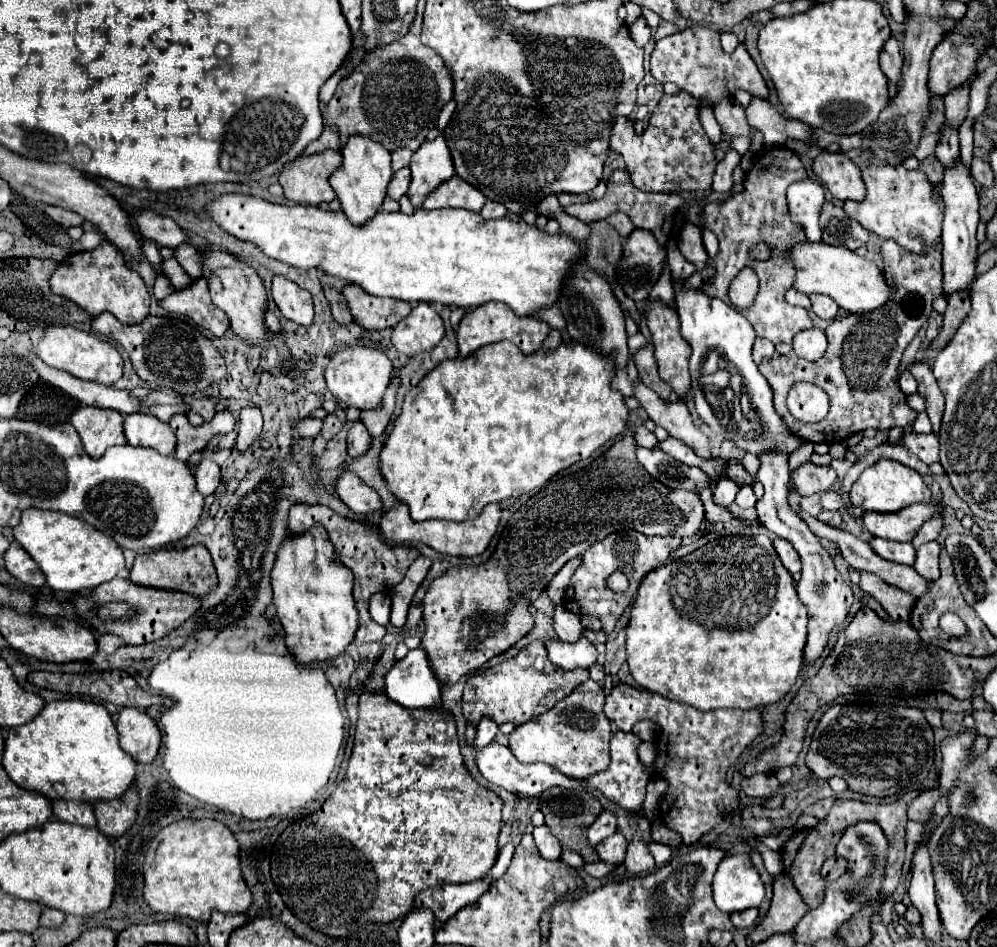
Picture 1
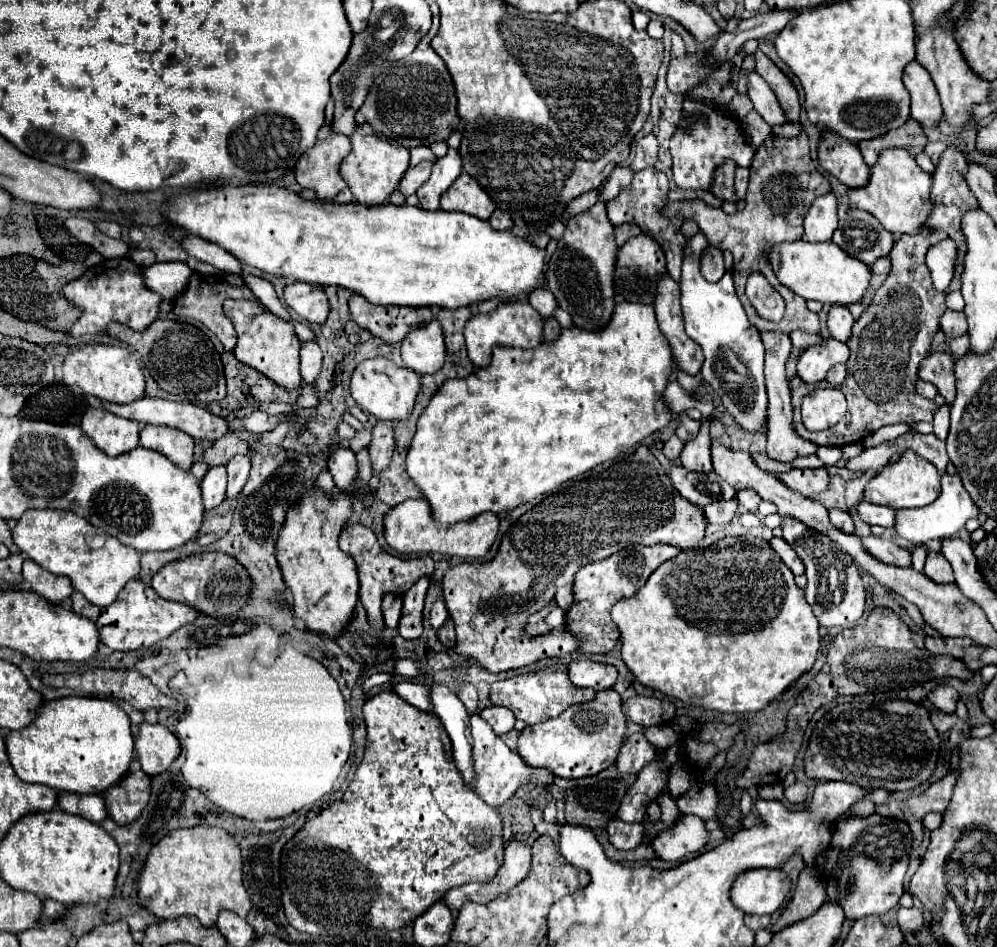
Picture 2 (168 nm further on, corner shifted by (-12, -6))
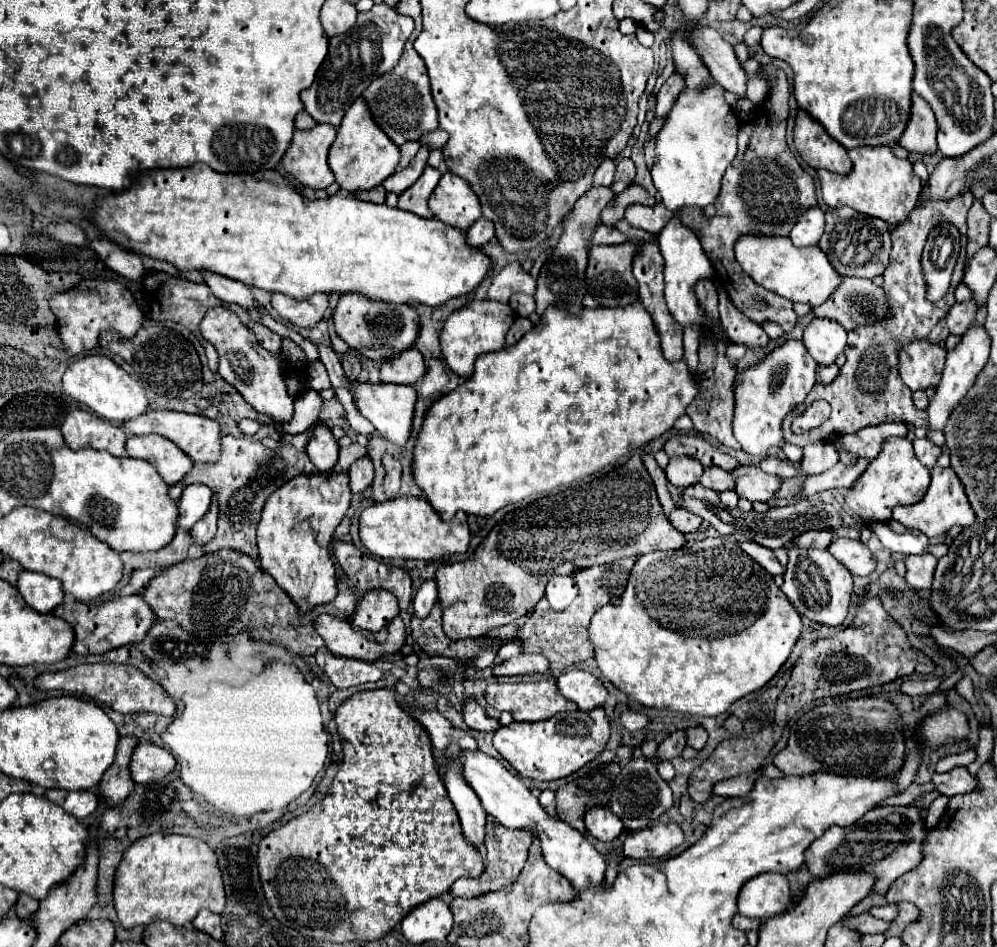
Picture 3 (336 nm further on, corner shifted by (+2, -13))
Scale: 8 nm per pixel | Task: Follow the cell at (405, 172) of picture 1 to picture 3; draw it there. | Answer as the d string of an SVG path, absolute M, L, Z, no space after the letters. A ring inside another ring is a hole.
M422 145L420 151L416 153L416 157L410 161L410 165L408 165L406 169L392 173L392 175L382 183L384 189L386 189L386 191L394 191L394 193L400 195L400 193L406 191L410 185L414 185L414 183L418 181L418 177L422 175L424 167L426 167L426 161L428 161L430 151L432 151L432 149L430 149L428 145Z

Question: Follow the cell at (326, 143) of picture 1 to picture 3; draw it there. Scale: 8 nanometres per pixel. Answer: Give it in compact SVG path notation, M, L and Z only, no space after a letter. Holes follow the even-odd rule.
M384 3L374 5L366 13L358 13L358 21L352 27L352 31L346 31L342 37L330 39L328 55L318 69L314 85L300 93L304 111L310 113L318 123L330 123L338 127L348 107L356 97L362 95L366 85L374 77L394 69L412 29L414 29L412 17L398 15L392 7Z

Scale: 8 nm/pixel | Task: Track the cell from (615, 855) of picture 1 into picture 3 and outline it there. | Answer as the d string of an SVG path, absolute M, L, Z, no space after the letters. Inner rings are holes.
M598 807L598 809L590 809L590 813L586 813L584 817L586 829L590 835L594 835L600 841L612 843L616 841L622 833L624 833L624 825L622 821L610 813L610 807Z

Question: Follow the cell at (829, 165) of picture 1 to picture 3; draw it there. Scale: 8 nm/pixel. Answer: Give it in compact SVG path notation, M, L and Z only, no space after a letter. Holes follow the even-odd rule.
M798 109L796 115L794 147L800 157L814 169L822 167L840 175L846 175L852 169L848 151L838 145L838 141L834 141L822 129L822 125L818 125L818 121L812 121L812 117L802 109Z

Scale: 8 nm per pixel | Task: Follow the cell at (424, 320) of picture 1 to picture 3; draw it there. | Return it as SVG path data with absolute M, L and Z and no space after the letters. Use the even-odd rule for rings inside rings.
M416 347L406 349L398 355L398 359L386 359L380 367L382 383L398 383L398 385L414 385L420 377L424 377L426 365Z

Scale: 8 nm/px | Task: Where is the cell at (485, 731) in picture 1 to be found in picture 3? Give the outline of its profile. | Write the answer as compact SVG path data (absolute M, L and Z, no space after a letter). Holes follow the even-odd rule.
M466 699L466 705L462 709L462 717L468 727L478 729L478 731L496 731L500 727L500 721L488 717L484 707L480 707L478 701L474 701L474 699Z

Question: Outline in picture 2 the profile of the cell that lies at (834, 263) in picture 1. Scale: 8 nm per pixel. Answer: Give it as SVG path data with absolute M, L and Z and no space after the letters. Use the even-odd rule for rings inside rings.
M798 240L792 244L778 244L770 254L772 268L778 280L806 300L818 300L822 304L860 304L864 294L870 288L872 270L864 266L864 262L856 262L856 258L844 254L840 246L834 242L812 244L806 240Z

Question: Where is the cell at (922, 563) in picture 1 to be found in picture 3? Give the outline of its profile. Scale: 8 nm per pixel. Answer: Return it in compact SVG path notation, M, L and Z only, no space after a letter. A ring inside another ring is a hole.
M922 553L922 555L910 555L906 557L906 581L910 587L916 591L920 589L930 589L932 585L932 575L936 569L936 557L932 553Z

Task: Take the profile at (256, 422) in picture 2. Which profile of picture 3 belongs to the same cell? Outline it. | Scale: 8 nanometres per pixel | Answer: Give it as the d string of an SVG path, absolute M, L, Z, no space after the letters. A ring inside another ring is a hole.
M314 389L306 391L302 397L296 399L294 417L288 423L280 423L280 427L290 435L308 431L318 421L322 405L324 405L324 399L320 397L318 391L314 391Z

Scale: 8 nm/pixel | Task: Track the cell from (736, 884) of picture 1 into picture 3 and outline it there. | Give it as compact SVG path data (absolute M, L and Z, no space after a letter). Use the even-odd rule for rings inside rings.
M762 873L746 881L738 895L738 911L746 917L768 919L784 913L794 903L786 875Z

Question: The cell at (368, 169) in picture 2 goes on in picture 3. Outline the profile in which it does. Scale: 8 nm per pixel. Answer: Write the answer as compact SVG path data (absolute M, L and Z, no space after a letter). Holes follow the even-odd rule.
M358 97L346 111L342 125L338 127L336 141L332 143L328 155L328 165L334 171L338 185L348 191L374 189L396 171L398 161L400 161L398 145L394 145L394 141L390 141L390 137L386 137L382 129L378 129L378 125L374 125L370 109L366 109L366 101Z

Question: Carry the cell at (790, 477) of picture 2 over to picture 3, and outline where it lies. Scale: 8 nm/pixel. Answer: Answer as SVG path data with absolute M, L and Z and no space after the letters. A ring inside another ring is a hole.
M740 465L732 471L732 475L736 481L734 491L738 497L746 497L750 501L768 501L780 487L780 477L768 475L754 465Z

